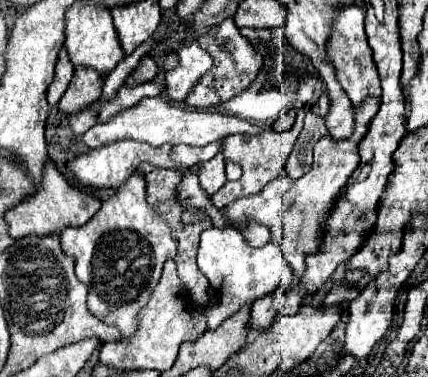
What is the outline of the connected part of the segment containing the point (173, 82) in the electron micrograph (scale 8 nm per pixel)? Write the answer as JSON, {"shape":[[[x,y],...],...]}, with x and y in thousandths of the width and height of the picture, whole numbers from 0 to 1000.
{"shape":[[[458,109],[425,119],[416,135],[416,178],[388,194],[388,252],[425,273],[463,210],[495,178],[495,151]]]}

